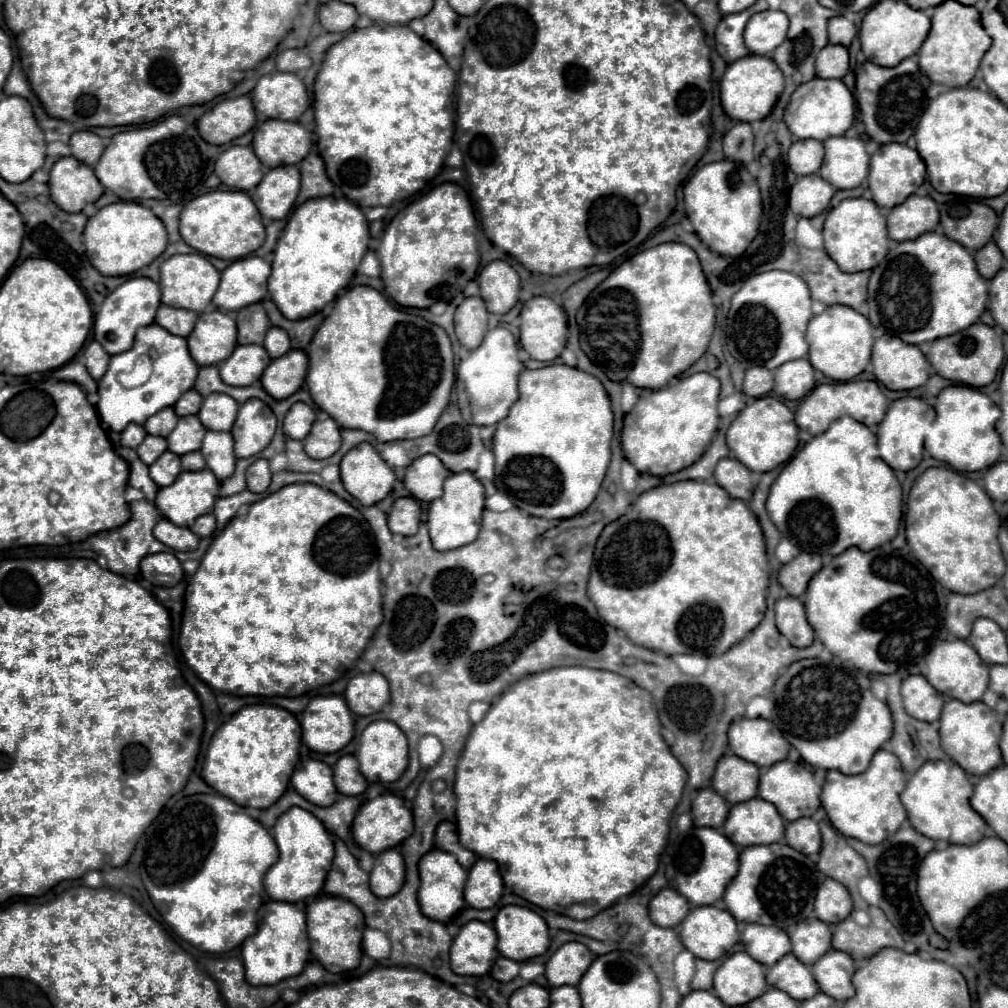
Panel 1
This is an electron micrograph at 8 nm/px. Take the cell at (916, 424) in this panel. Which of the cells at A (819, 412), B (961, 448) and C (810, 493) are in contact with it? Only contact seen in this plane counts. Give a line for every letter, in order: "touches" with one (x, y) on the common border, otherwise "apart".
A: touches (883, 416)
B: touches (928, 427)
C: touches (880, 456)

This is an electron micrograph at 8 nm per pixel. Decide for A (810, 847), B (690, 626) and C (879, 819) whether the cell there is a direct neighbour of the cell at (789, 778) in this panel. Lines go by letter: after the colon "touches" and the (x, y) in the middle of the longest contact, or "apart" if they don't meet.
A: touches (801, 818)
B: apart
C: touches (819, 796)

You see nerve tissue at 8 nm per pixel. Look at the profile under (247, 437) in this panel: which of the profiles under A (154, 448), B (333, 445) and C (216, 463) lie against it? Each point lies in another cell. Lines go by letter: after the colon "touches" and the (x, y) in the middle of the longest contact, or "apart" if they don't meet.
A: apart
B: apart
C: touches (233, 444)

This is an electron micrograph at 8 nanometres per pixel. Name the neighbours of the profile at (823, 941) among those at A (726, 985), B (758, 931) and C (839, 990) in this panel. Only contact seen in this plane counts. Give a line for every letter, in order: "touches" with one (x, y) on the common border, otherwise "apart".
A: apart
B: touches (790, 941)
C: touches (820, 957)

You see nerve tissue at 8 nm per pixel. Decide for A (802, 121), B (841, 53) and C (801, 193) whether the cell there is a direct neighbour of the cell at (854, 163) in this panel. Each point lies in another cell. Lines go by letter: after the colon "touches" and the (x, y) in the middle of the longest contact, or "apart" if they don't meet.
A: touches (833, 136)
B: apart
C: touches (827, 181)

